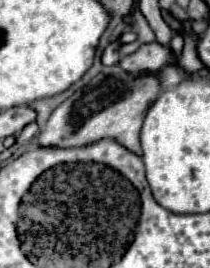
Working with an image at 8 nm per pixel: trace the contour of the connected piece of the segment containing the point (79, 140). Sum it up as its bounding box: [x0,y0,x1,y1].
[36,67,160,155]

